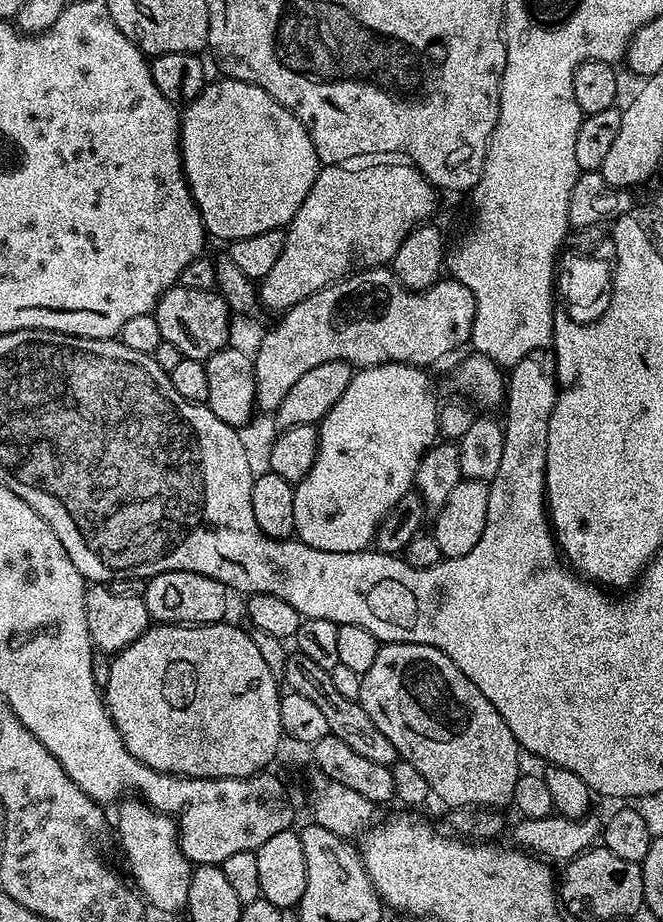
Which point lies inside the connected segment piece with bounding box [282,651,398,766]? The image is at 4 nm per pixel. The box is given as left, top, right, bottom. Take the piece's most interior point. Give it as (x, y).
(345, 718)

